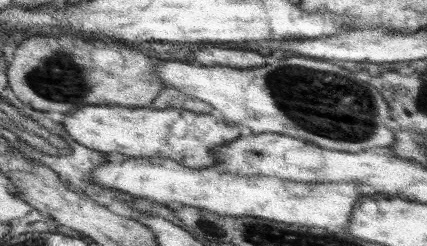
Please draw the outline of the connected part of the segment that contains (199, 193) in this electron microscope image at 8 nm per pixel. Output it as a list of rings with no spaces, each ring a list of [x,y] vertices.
[[[128,158],[123,163],[108,163],[101,166],[92,174],[93,182],[103,189],[111,188],[129,194],[139,199],[152,199],[156,203],[178,209],[182,206],[201,208],[222,216],[254,216],[271,219],[282,223],[300,223],[309,227],[347,227],[351,222],[355,208],[366,197],[377,195],[377,189],[372,186],[355,183],[354,181],[338,182],[296,182],[278,177],[256,175],[245,177],[244,175],[231,175],[228,172],[220,172],[216,166],[202,169],[185,167],[172,159],[166,158]]]

